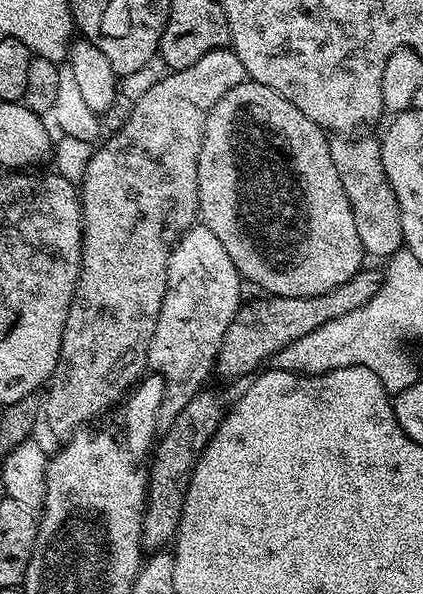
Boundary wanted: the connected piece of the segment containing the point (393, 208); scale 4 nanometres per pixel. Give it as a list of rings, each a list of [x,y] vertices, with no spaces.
[[[363,135],[356,137],[361,139],[329,138],[330,157],[334,157],[334,169],[338,169],[338,177],[342,177],[342,189],[346,189],[346,197],[354,213],[354,225],[358,228],[358,241],[362,241],[369,256],[387,257],[404,247],[402,213],[398,209],[398,197],[394,197],[394,189],[380,160],[380,139]]]

